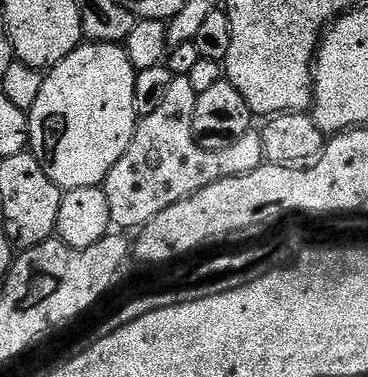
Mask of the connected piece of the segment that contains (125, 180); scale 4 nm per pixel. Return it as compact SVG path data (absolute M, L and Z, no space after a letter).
M174 76L163 103L152 114L138 119L131 146L127 146L123 158L111 166L103 185L116 227L140 230L155 218L155 214L203 190L203 186L211 186L223 178L251 174L251 170L266 163L261 133L257 130L243 134L243 138L221 152L201 148L193 135L193 107L197 94L191 90L188 76Z

